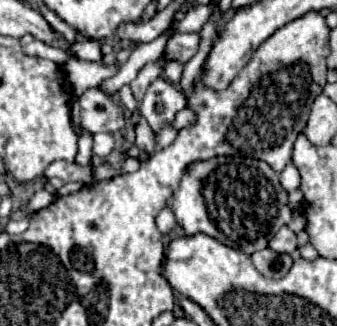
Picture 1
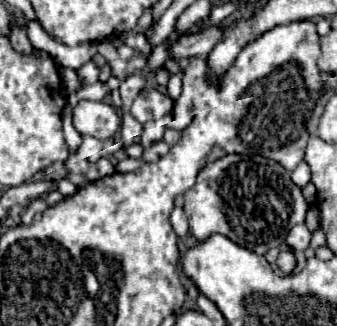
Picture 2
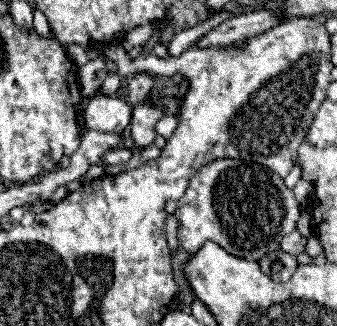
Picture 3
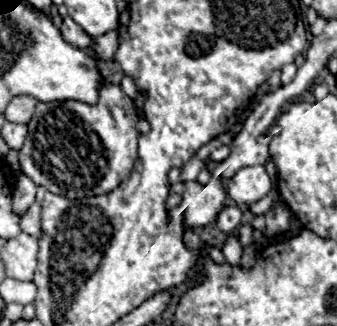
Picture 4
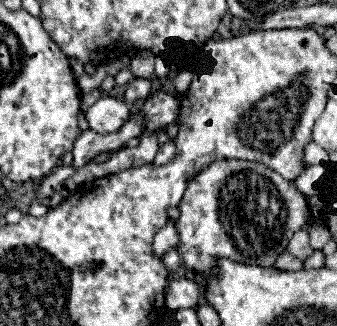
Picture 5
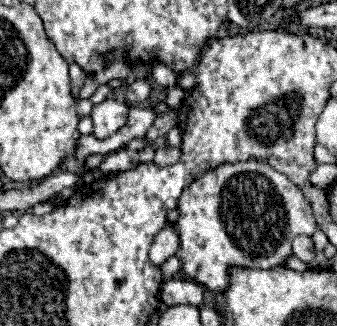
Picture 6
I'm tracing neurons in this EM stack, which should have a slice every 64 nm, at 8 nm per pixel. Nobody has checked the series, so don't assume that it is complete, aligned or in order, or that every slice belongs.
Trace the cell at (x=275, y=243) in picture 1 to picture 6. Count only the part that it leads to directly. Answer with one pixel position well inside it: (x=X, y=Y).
(x=303, y=247)

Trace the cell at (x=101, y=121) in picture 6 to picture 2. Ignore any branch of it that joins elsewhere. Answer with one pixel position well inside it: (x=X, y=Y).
(x=99, y=119)

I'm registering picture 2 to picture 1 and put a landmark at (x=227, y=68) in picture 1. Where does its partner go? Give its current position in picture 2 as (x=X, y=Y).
(x=216, y=72)

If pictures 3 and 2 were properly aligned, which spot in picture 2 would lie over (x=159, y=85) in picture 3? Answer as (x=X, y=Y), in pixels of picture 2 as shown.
(x=148, y=89)

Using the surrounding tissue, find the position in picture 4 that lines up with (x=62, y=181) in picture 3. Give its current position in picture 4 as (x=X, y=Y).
(x=257, y=117)

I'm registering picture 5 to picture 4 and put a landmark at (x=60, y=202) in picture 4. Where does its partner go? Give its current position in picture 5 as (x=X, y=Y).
(x=275, y=164)

